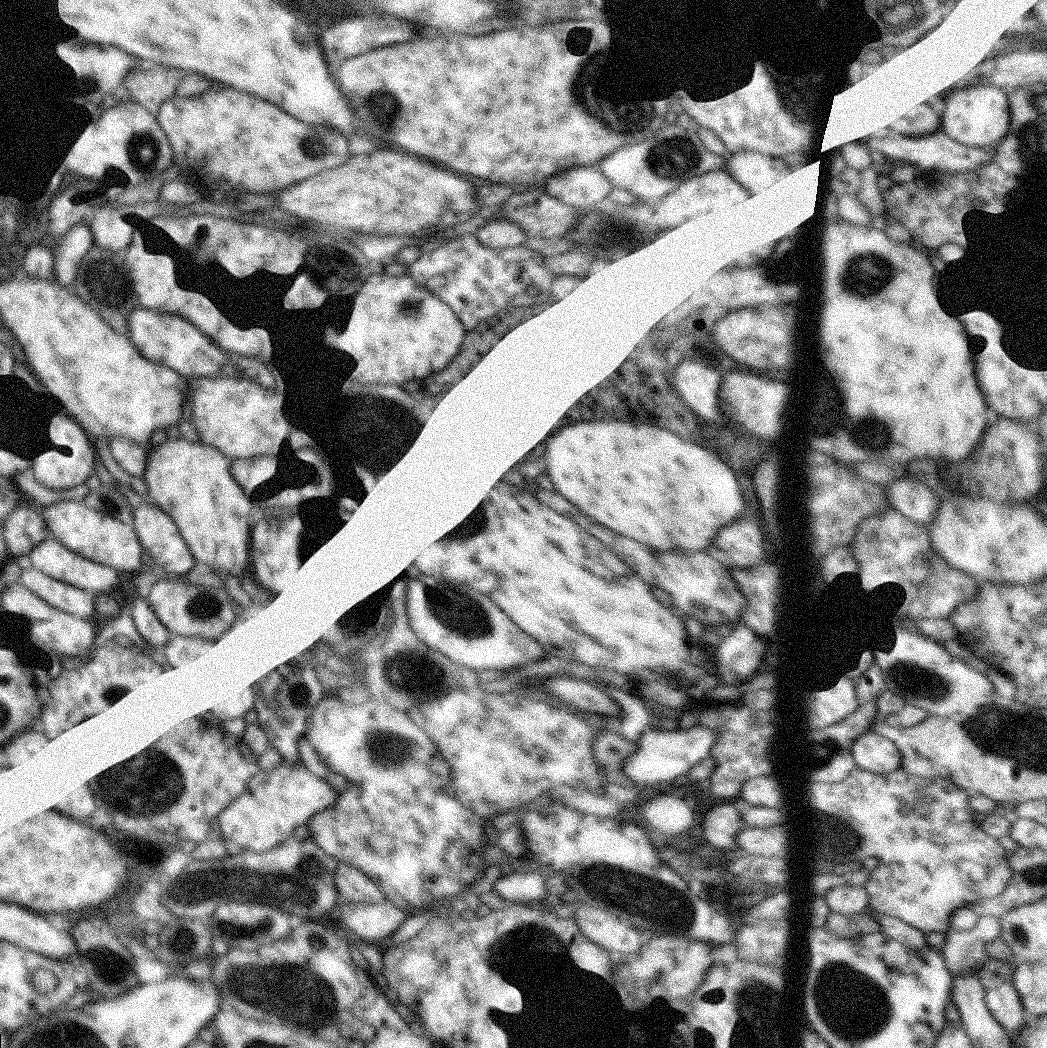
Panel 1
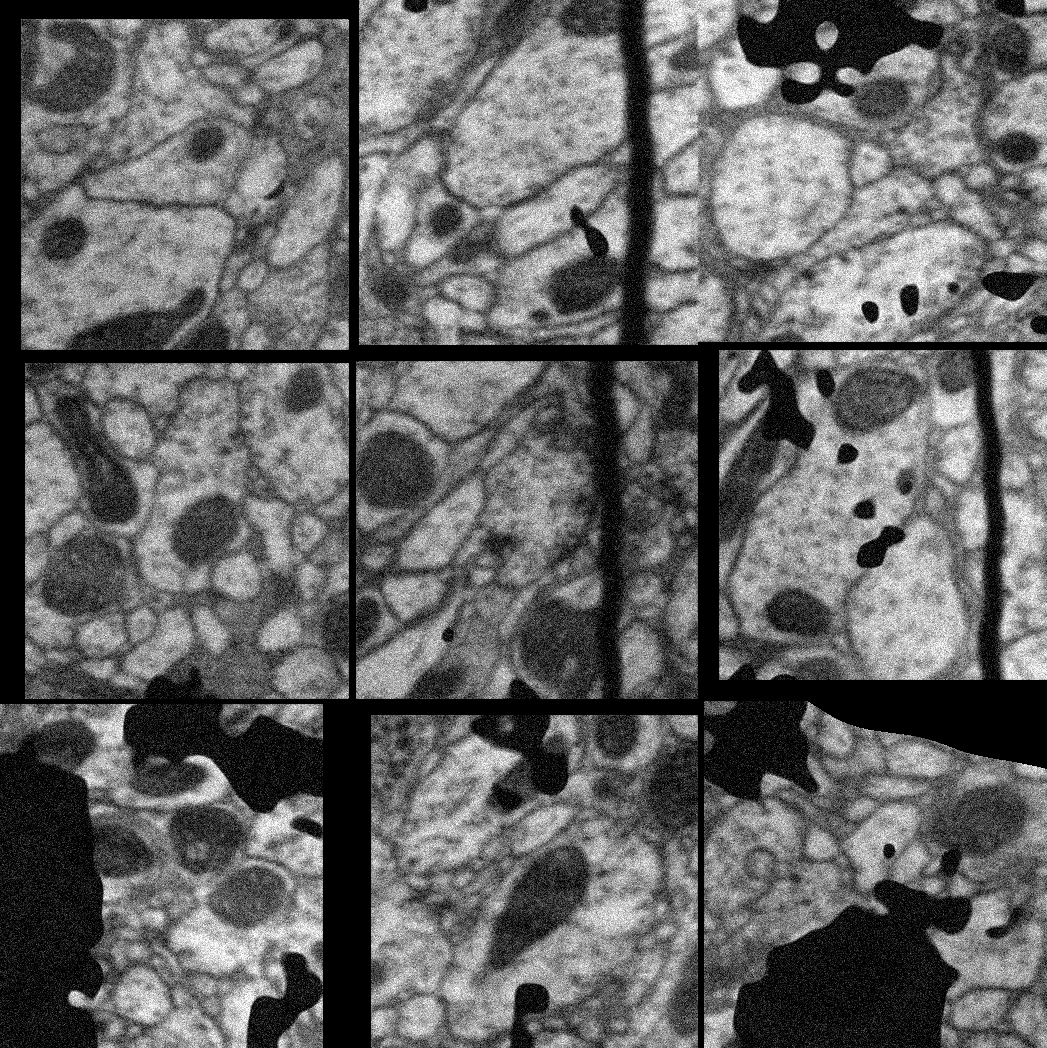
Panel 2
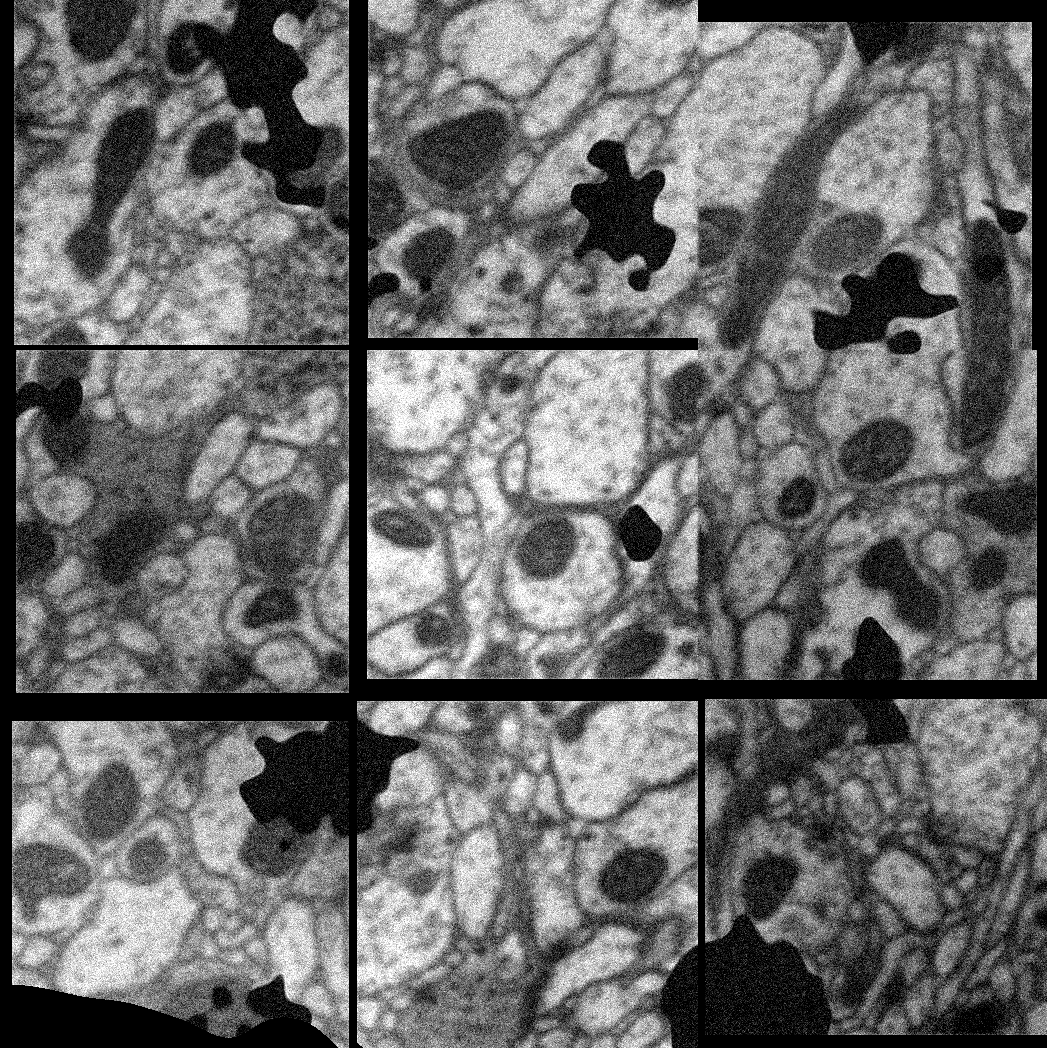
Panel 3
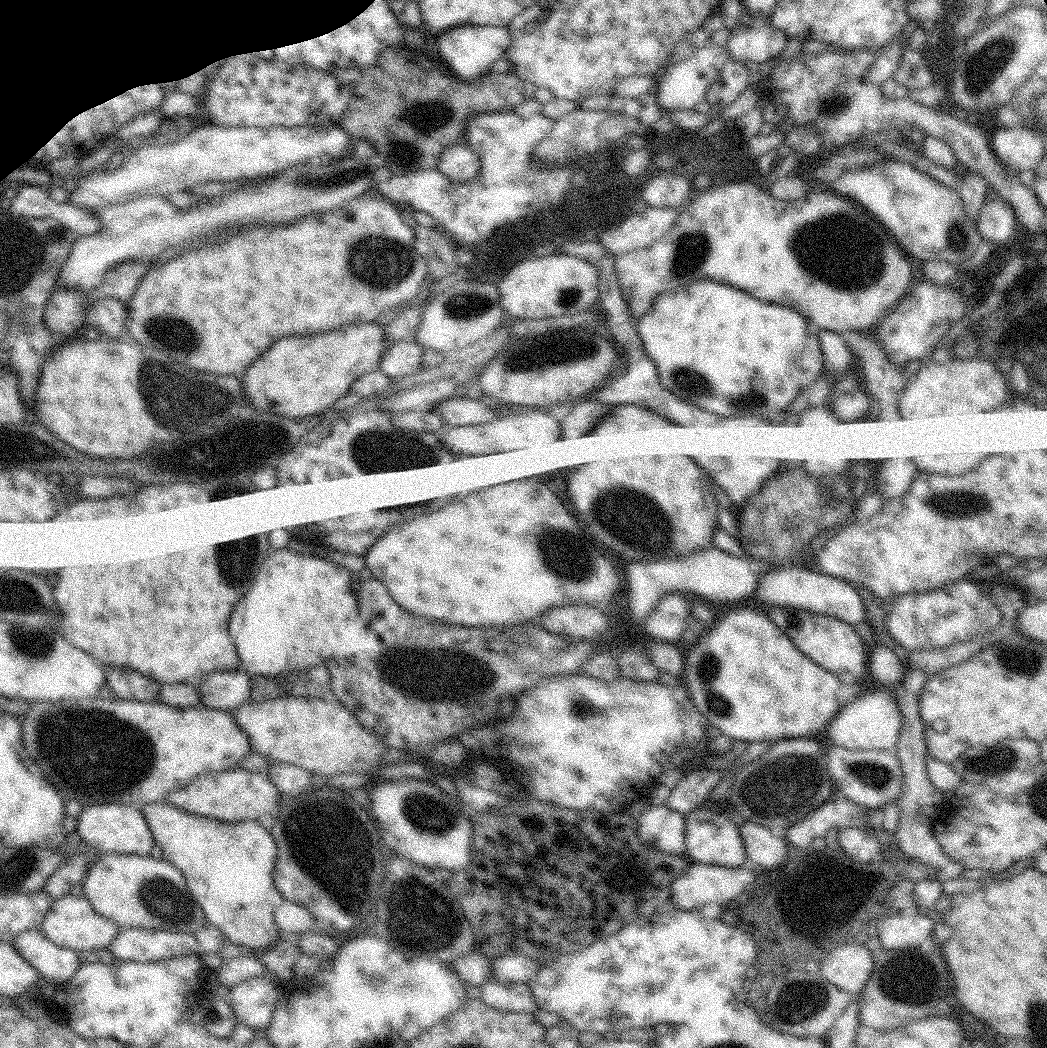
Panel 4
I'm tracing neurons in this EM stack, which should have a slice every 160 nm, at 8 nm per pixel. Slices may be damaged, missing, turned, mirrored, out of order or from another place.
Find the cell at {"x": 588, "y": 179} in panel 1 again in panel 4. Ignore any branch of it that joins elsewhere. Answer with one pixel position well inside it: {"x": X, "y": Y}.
{"x": 402, "y": 360}

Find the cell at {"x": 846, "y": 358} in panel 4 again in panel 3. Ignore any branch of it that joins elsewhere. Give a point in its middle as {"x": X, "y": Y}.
{"x": 546, "y": 799}

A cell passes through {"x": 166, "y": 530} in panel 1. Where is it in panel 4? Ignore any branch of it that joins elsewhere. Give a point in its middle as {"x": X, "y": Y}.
{"x": 111, "y": 829}

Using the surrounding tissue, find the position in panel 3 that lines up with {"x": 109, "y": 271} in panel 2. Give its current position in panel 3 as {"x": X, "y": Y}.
{"x": 675, "y": 741}

